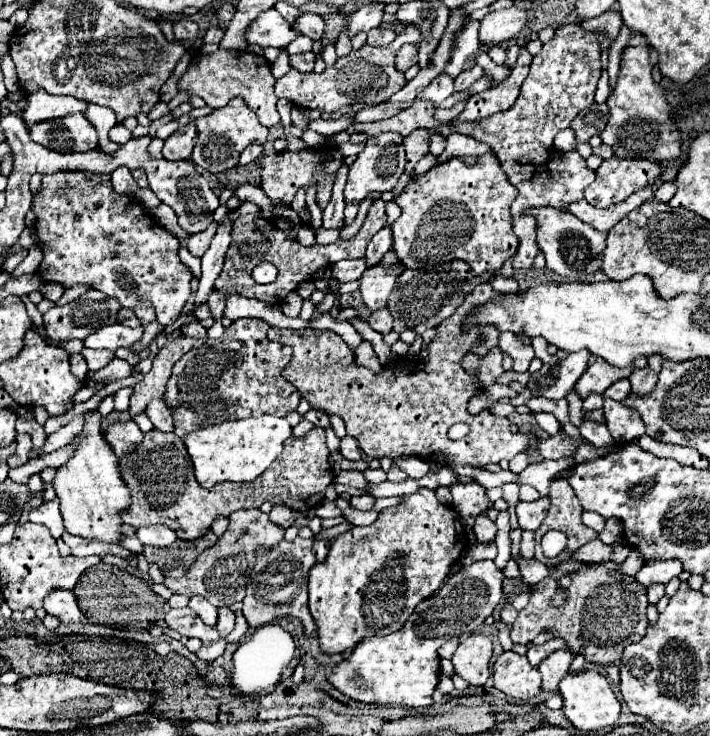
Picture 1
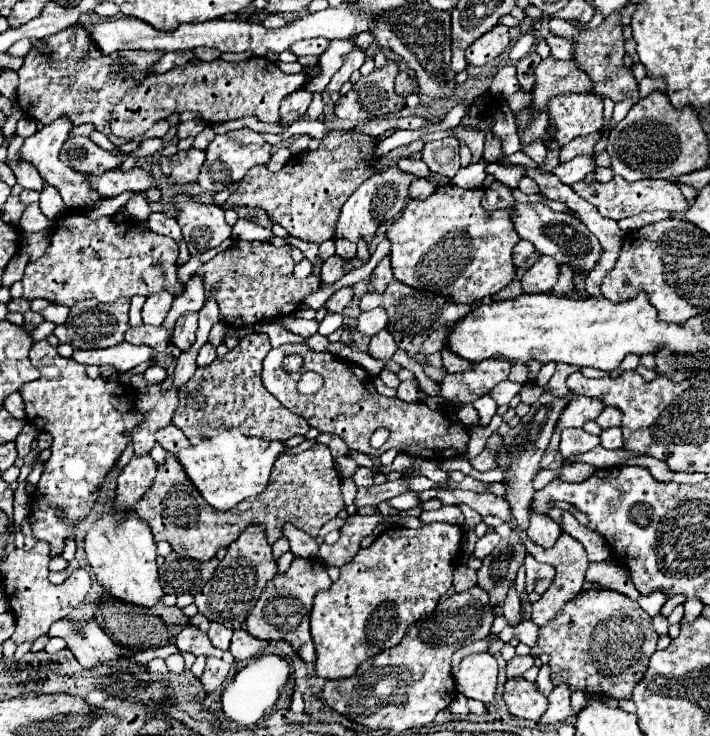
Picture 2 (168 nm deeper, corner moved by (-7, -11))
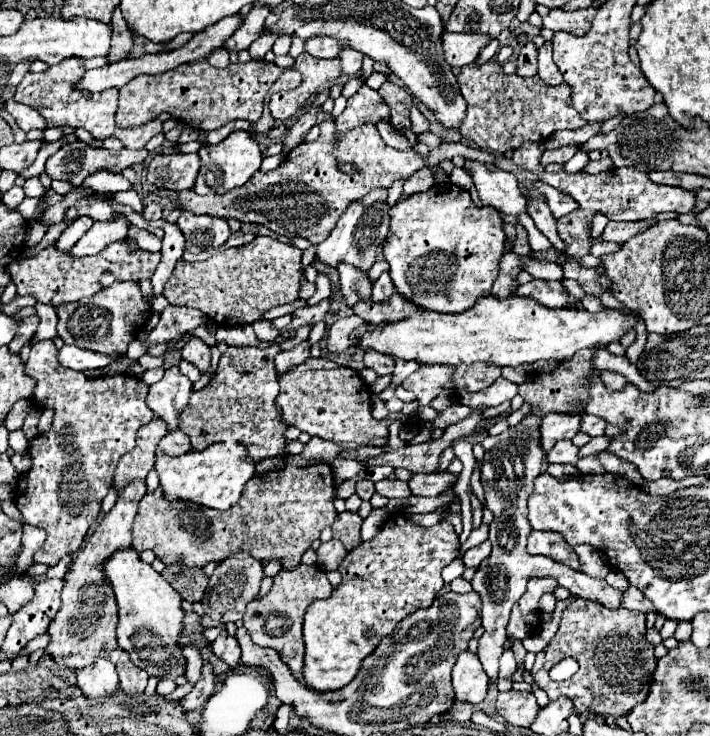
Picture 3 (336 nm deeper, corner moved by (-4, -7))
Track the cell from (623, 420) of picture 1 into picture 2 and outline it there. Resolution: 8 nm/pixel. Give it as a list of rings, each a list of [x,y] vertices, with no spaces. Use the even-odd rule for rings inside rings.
[[[620,426],[602,430],[600,438],[602,438],[602,446],[604,446],[604,448],[612,448],[612,450],[614,450],[614,448],[622,448],[622,428],[620,428]]]

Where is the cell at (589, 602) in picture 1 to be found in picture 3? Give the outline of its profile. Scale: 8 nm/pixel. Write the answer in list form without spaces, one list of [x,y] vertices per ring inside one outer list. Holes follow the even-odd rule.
[[[577,598],[565,608],[561,626],[545,650],[547,662],[537,674],[533,674],[533,678],[551,700],[567,696],[577,714],[591,712],[595,716],[613,718],[629,714],[647,698],[653,684],[653,672],[657,668],[653,644],[645,640],[645,630],[645,614],[641,612],[627,608],[609,612],[607,608],[601,608],[601,604]],[[563,658],[575,658],[579,670],[573,680],[553,682],[549,678],[549,670]]]

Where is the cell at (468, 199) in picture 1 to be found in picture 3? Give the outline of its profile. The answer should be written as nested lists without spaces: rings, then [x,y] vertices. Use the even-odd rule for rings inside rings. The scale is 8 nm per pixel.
[[[443,182],[443,184],[435,184],[427,192],[413,194],[411,198],[395,204],[389,210],[389,214],[391,214],[391,228],[383,254],[391,266],[389,268],[391,280],[397,292],[405,296],[405,300],[413,302],[417,308],[423,310],[457,314],[457,312],[465,312],[477,302],[477,298],[487,296],[491,292],[491,286],[499,274],[499,260],[505,252],[503,220],[495,208],[489,206],[477,208],[471,202],[467,190],[451,182]]]

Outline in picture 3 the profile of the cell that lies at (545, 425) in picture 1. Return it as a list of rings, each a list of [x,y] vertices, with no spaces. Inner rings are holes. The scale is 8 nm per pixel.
[[[561,440],[557,442],[549,452],[547,452],[547,462],[549,464],[575,464],[579,448],[571,440]]]

